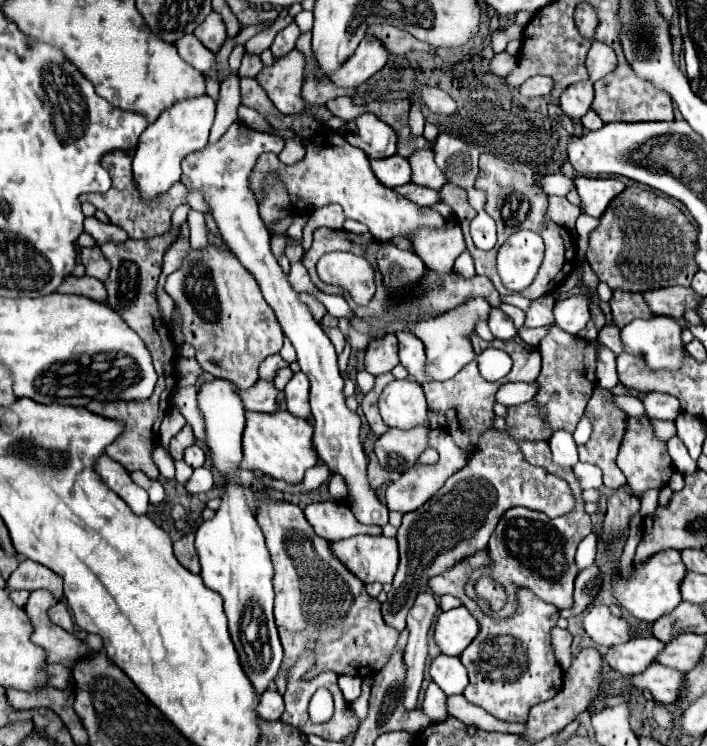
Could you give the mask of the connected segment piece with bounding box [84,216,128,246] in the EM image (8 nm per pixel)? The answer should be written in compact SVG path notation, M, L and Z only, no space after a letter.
M94 216L84 220L84 232L88 232L96 240L98 246L102 246L106 242L122 244L124 240L128 240L128 236L126 236L126 232L122 228L116 228L114 224L102 224Z

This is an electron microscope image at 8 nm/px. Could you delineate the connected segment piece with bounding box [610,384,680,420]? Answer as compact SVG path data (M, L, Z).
M616 386L610 390L612 394L628 394L628 396L636 396L642 404L644 404L644 410L646 410L646 416L650 418L656 418L656 420L676 420L678 414L680 414L680 404L674 396L668 396L668 394L660 394L660 392L638 392L638 390L632 390L628 386Z

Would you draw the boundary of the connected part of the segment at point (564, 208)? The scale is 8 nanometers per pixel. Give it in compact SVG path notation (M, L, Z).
M548 196L548 216L564 228L574 228L576 218L580 216L580 208L562 196Z

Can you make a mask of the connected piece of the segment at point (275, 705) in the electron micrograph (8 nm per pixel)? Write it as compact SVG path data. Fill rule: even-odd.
M266 690L266 692L260 696L260 704L258 704L258 714L260 714L260 718L280 720L282 712L284 712L282 694L280 694L278 690Z

